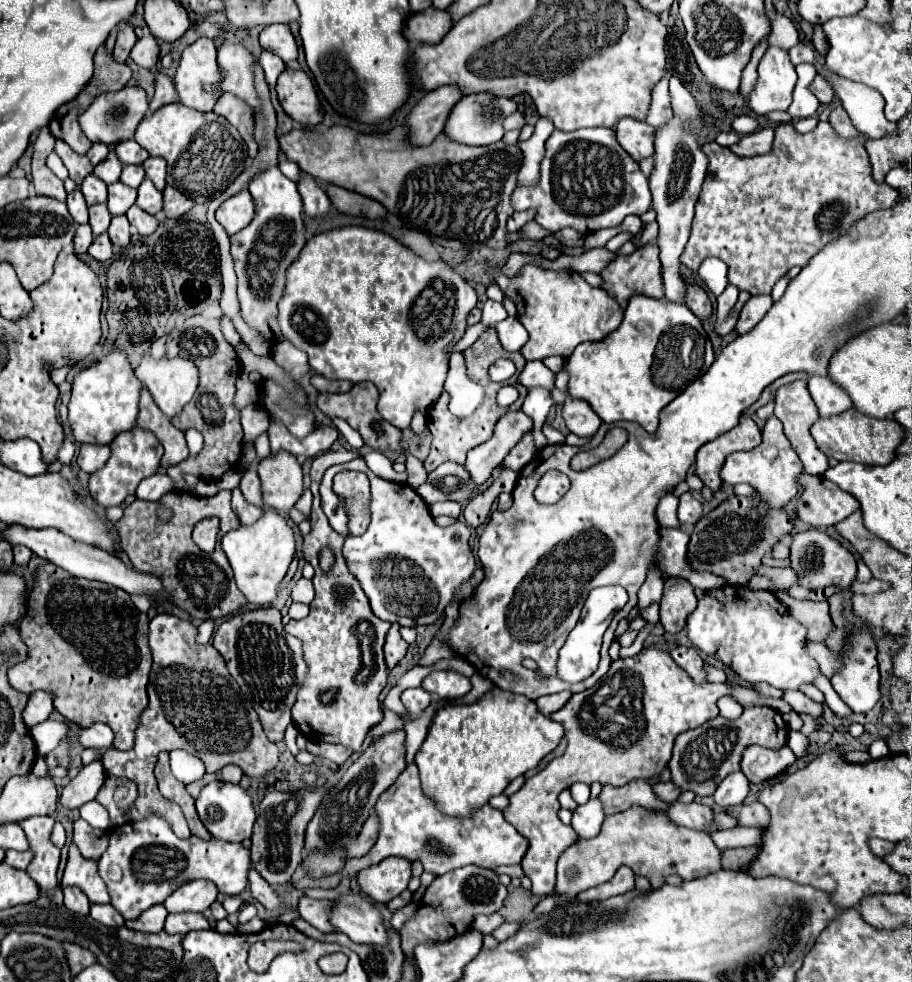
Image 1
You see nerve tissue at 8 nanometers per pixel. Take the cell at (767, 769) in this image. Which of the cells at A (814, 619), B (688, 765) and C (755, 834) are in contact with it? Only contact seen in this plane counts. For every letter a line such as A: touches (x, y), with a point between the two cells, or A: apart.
A: apart
B: touches (757, 745)
C: apart

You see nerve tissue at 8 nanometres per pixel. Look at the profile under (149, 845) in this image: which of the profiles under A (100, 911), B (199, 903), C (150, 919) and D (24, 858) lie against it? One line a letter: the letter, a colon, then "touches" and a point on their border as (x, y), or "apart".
A: touches (117, 910)
B: touches (192, 881)
C: touches (143, 911)
D: apart

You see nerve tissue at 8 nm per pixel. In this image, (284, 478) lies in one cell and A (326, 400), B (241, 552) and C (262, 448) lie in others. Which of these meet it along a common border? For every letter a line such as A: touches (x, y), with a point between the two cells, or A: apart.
A: apart
B: touches (275, 511)
C: touches (263, 459)

